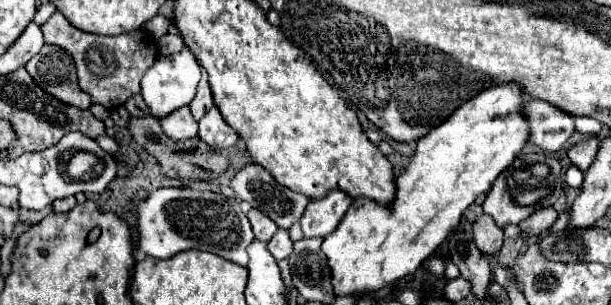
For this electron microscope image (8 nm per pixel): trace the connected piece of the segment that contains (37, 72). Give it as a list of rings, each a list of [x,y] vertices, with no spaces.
[[[44,45],[42,51],[26,63],[26,71],[30,73],[34,83],[38,83],[38,87],[42,87],[58,101],[78,109],[90,109],[90,95],[80,91],[76,83],[74,61],[70,59],[70,55],[66,55],[66,51]]]

